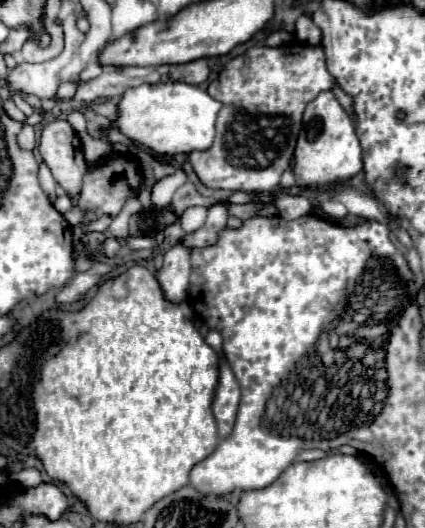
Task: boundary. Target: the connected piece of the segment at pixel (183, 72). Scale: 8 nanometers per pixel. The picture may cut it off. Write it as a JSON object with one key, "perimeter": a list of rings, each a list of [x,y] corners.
{"perimeter":[[[197,59],[197,61],[191,61],[191,63],[183,63],[183,65],[171,65],[169,77],[171,77],[171,81],[201,85],[209,77],[209,67],[207,67],[205,59]]]}

